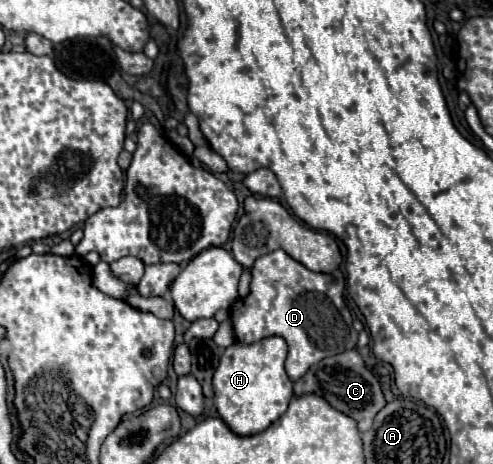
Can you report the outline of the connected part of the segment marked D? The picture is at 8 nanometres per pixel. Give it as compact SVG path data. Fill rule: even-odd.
M275 250L255 260L251 276L251 292L231 304L235 340L241 344L253 344L267 336L281 336L289 346L285 370L291 382L297 382L323 358L357 346L357 332L351 326L351 314L343 300L345 278L341 270L331 274L311 272L287 252Z

